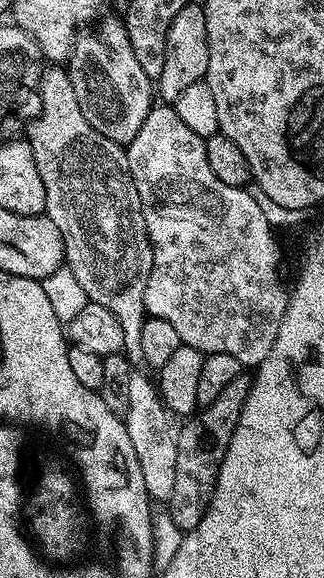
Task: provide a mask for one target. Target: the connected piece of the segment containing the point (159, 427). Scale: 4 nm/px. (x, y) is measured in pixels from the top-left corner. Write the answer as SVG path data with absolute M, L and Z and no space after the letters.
M139 372L132 373L129 380L129 408L125 415L129 441L133 443L133 452L137 452L137 464L141 464L141 477L145 479L145 492L151 497L152 503L170 503L173 496L173 486L177 481L177 430L173 425L172 413L167 409L162 395L154 381L151 382Z

